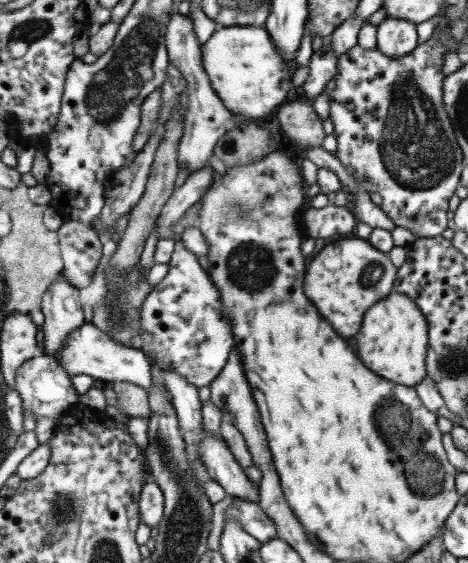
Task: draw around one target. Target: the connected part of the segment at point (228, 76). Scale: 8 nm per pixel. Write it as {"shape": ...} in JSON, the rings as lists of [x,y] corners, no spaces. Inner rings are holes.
{"shape":[[[267,26],[220,27],[211,38],[201,47],[203,66],[213,88],[231,112],[251,118],[266,117],[285,104],[288,91],[293,88],[292,73],[295,69],[291,69],[284,54],[280,54]]]}

